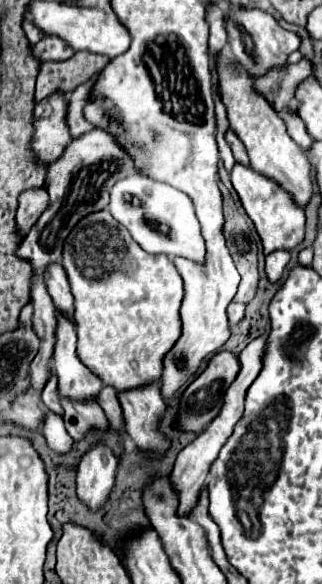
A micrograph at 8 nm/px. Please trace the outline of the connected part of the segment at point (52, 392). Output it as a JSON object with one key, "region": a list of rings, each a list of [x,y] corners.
{"region":[[[55,374],[49,378],[49,382],[47,382],[47,386],[45,386],[41,398],[43,398],[43,404],[45,404],[45,408],[47,408],[49,412],[63,416],[63,406],[61,406],[61,402],[59,402],[59,394],[57,394],[57,378],[55,378]]]}

